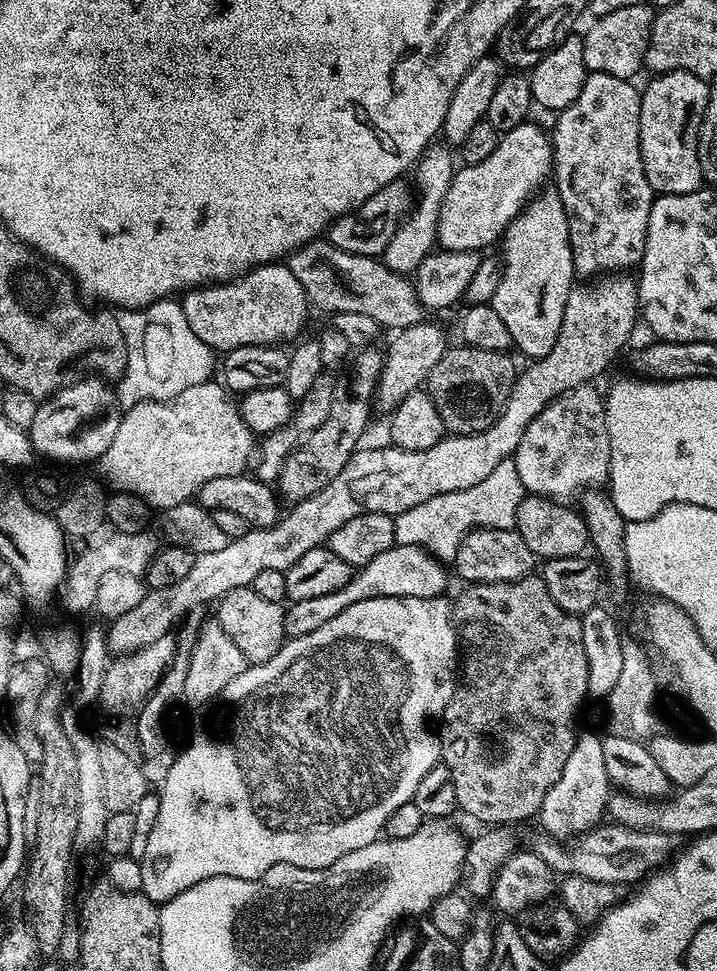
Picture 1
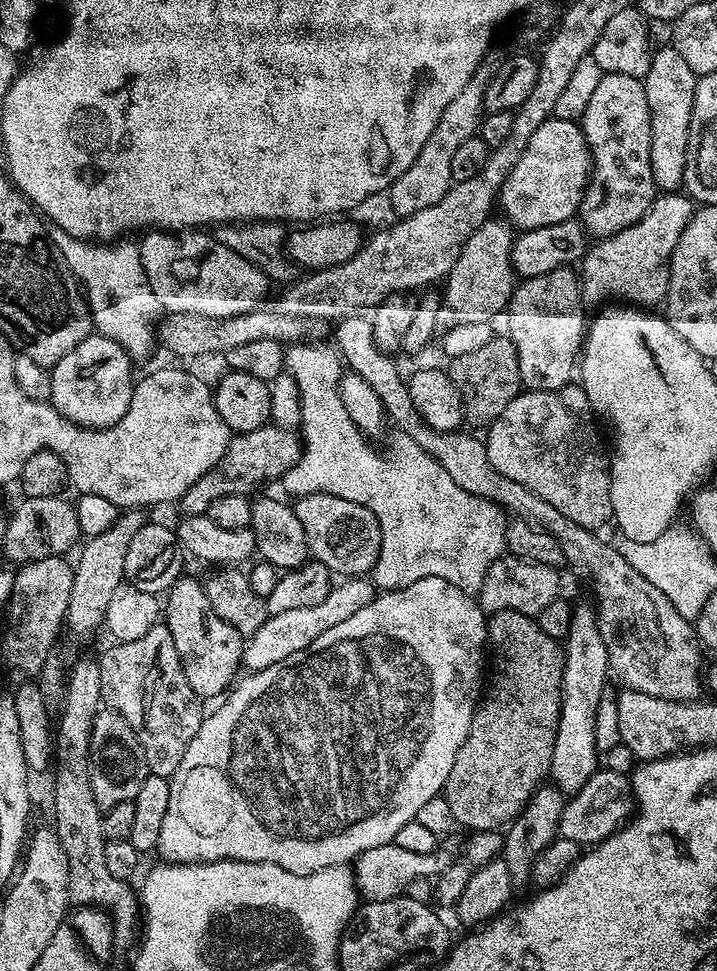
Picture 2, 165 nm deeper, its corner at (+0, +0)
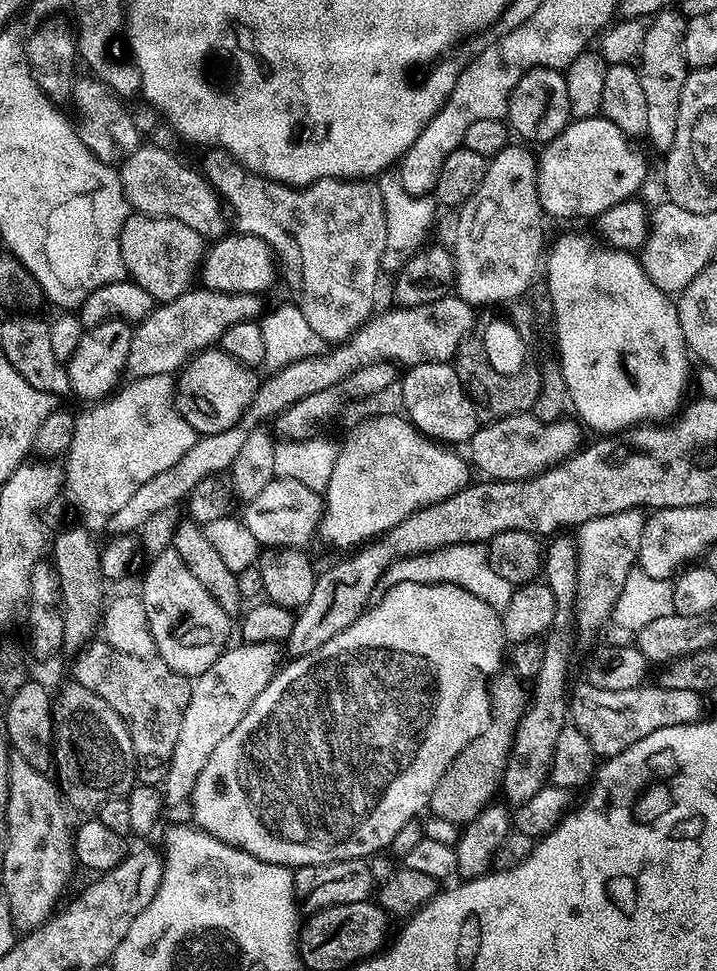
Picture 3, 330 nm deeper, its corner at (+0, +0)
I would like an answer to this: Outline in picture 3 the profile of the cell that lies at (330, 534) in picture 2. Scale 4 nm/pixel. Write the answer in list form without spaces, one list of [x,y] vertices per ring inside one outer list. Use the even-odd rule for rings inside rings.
[[[289,476],[276,478],[276,508],[264,508],[262,500],[254,498],[243,505],[242,519],[246,530],[258,538],[261,546],[281,546],[284,548],[303,549],[304,544],[312,540],[314,533],[320,527],[320,521],[324,519],[326,500],[323,495],[310,486],[306,486],[297,480],[291,480]]]

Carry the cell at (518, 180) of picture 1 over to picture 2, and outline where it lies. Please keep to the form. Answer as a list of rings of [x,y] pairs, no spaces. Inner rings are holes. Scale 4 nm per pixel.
[[[550,119],[542,122],[501,185],[499,195],[508,196],[508,216],[517,229],[554,226],[577,215],[593,169],[592,154],[579,123]]]

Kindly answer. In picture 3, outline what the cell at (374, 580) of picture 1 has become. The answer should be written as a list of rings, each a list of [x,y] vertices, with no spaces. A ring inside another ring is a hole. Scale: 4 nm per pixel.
[[[275,643],[238,644],[237,648],[232,646],[225,650],[210,670],[191,681],[190,702],[186,706],[186,714],[182,714],[182,730],[178,730],[178,743],[174,746],[172,761],[162,785],[162,795],[169,805],[180,804],[183,800],[185,803],[191,797],[194,782],[198,782],[198,774],[214,752],[214,746],[218,746],[218,742],[222,742],[222,738],[230,734],[238,722],[242,722],[254,698],[266,690],[278,671],[281,660]]]

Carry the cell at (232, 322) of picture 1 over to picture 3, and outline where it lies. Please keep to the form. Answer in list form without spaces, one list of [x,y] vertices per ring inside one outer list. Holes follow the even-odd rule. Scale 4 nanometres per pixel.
[[[133,211],[127,218],[120,231],[120,249],[122,250],[122,262],[124,263],[125,273],[146,294],[152,296],[153,301],[167,302],[178,298],[183,292],[189,291],[201,271],[206,255],[206,240],[194,230],[186,226],[185,222],[176,221],[170,217],[147,216],[141,212]]]

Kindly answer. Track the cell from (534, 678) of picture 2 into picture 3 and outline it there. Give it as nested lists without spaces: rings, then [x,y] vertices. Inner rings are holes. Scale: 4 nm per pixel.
[[[516,674],[500,675],[493,675],[490,680],[492,720],[486,726],[486,730],[482,730],[482,734],[478,734],[478,738],[474,738],[468,743],[454,758],[454,762],[450,762],[446,774],[442,774],[442,778],[438,778],[438,786],[434,786],[434,794],[430,794],[428,808],[433,817],[445,819],[459,826],[469,824],[471,820],[478,818],[478,814],[483,808],[487,808],[489,804],[497,799],[498,793],[501,791],[504,783],[504,771],[508,765],[508,755],[512,753],[512,743],[516,738],[520,720],[528,709],[530,692],[526,686],[524,689],[525,681],[520,676]]]

